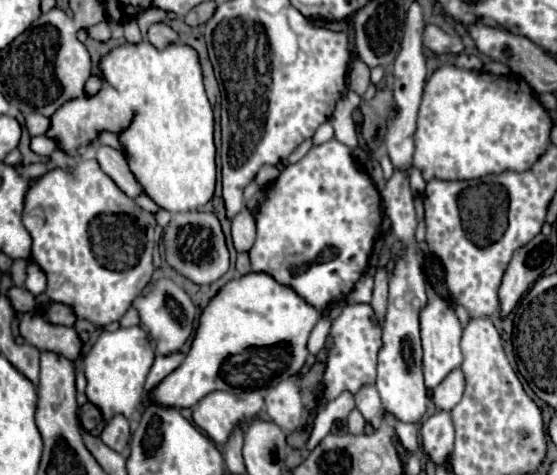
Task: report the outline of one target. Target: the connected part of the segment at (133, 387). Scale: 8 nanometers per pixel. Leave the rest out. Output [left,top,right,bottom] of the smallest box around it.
[84,328,154,420]

